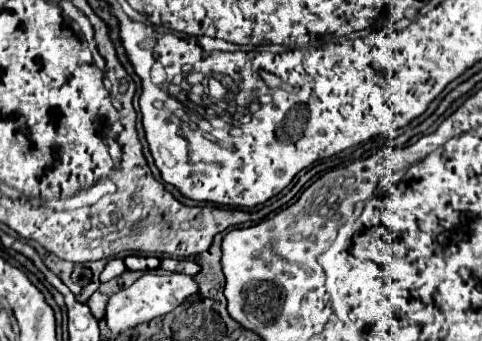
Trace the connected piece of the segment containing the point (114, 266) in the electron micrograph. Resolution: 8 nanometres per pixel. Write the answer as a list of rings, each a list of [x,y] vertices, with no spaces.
[[[111,259],[111,261],[107,263],[107,267],[103,269],[103,273],[101,273],[101,281],[105,283],[105,281],[109,281],[109,279],[113,279],[113,277],[119,277],[125,269],[127,269],[127,267],[125,267],[123,259]]]

